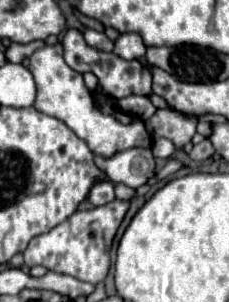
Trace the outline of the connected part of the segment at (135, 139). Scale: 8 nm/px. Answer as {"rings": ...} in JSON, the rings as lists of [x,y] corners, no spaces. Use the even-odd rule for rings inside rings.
{"rings":[[[61,43],[45,45],[45,47],[37,49],[31,55],[29,71],[37,85],[37,97],[35,97],[33,107],[45,115],[61,119],[79,139],[83,139],[87,143],[87,147],[95,155],[111,157],[113,153],[125,151],[131,147],[151,147],[151,135],[141,119],[133,119],[129,125],[125,125],[119,119],[115,119],[113,115],[107,115],[99,109],[99,105],[93,99],[93,93],[83,83],[83,75],[73,71],[63,61]]]}

